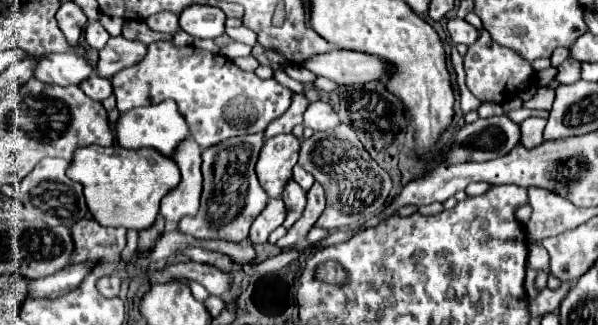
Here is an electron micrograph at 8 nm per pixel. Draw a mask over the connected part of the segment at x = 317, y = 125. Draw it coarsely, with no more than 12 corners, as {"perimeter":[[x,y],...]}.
{"perimeter":[[322,100],[312,102],[304,126],[314,132],[340,126],[334,108]]}

